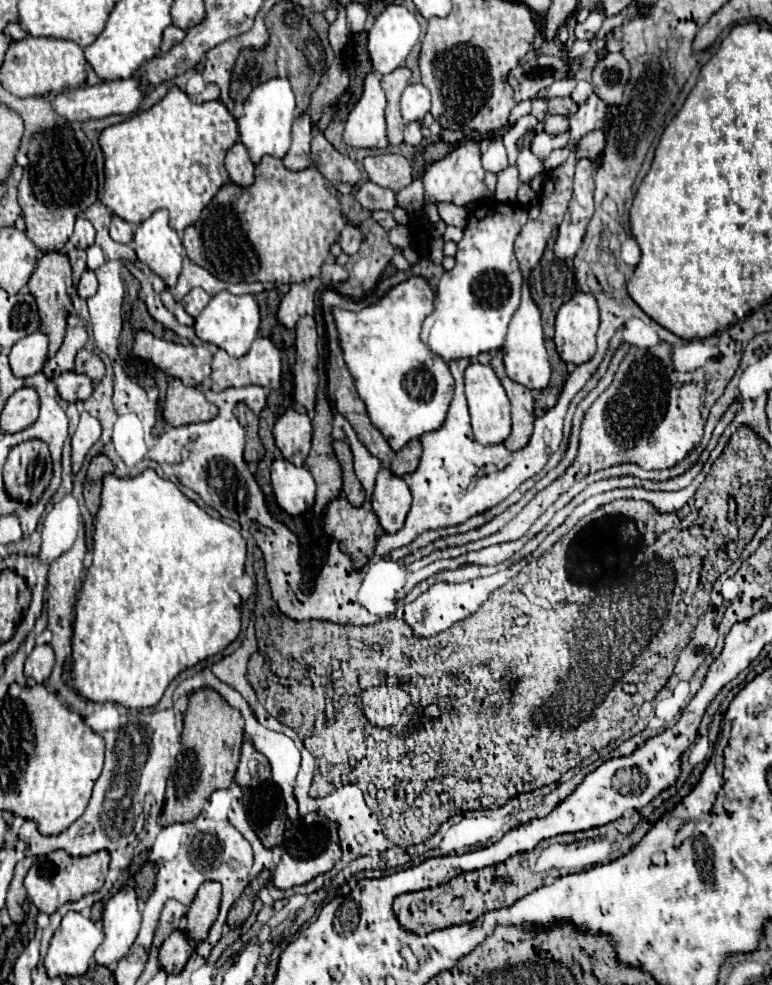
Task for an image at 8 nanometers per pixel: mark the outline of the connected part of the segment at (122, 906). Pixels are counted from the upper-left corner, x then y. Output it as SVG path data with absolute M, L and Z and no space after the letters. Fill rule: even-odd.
M132 886L120 888L104 904L104 942L96 950L96 962L114 968L120 958L124 958L134 944L140 930L140 912L136 902L136 892Z

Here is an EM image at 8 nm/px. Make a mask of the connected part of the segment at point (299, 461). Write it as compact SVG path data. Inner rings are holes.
M292 406L286 408L274 424L274 438L282 456L292 464L302 466L310 452L312 440L312 422L308 414L296 412Z

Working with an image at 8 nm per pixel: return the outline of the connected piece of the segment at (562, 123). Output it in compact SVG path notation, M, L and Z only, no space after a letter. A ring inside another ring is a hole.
M546 114L544 118L544 132L550 136L558 136L562 132L568 132L570 124L566 116L554 116L554 114Z

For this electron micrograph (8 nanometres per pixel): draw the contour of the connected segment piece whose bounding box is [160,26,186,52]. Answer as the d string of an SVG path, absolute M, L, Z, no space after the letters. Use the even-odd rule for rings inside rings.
M176 26L166 28L166 32L164 32L164 36L162 36L162 48L160 48L160 52L168 52L174 44L182 42L184 34L186 34L186 32L180 30L180 28L176 28Z

